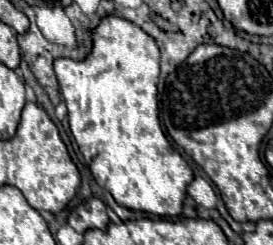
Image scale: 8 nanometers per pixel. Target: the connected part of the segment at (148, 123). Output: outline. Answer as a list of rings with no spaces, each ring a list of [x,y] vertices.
[[[107,16],[93,30],[93,50],[83,60],[57,58],[55,72],[69,110],[71,134],[89,164],[95,182],[105,188],[117,204],[129,210],[141,210],[155,216],[179,216],[187,186],[193,182],[193,172],[181,154],[169,144],[159,124],[158,89],[160,75],[160,50],[155,40],[137,24],[121,18]]]

